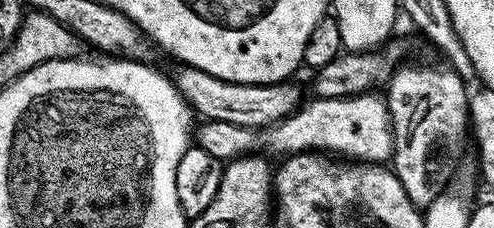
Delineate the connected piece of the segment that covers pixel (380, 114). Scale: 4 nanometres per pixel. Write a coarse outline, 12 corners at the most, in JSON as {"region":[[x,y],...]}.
{"region":[[378,91],[315,98],[261,128],[200,123],[224,162],[262,152],[382,165],[395,151]]}

